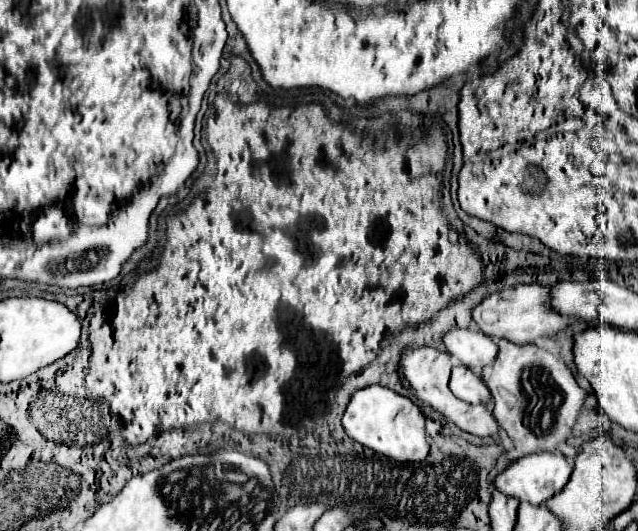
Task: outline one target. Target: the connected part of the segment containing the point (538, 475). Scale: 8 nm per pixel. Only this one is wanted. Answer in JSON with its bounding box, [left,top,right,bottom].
[490,451,572,505]

